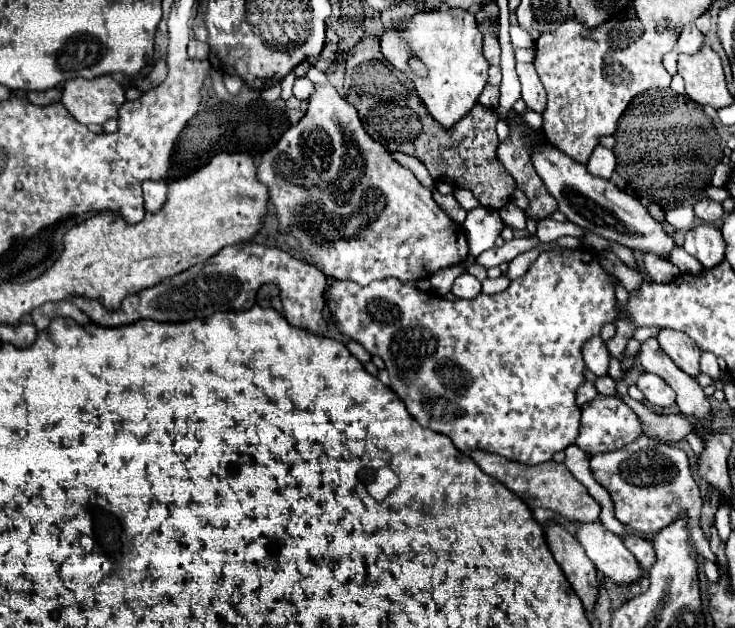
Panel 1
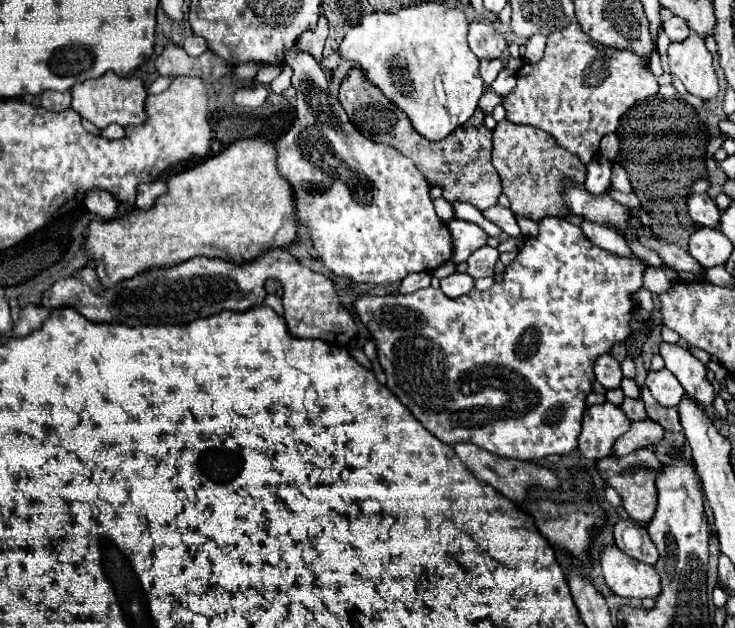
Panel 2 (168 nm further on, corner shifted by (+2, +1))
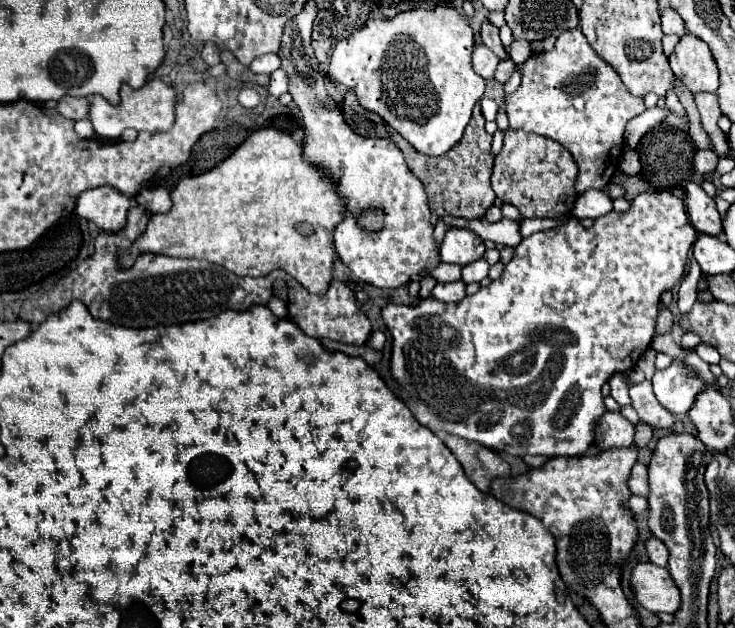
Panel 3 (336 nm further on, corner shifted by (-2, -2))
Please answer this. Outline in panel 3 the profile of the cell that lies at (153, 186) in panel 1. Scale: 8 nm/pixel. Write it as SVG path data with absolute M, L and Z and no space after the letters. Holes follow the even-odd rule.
M156 187L156 189L142 189L136 197L136 203L148 209L150 213L164 213L172 207L170 201L170 191L166 187Z

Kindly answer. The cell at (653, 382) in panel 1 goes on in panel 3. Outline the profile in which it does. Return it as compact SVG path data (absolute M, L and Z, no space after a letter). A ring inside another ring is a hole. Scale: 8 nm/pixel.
M690 353L686 359L674 359L668 369L656 371L652 385L662 407L674 415L686 415L700 389L708 385L718 387L708 367L696 353Z

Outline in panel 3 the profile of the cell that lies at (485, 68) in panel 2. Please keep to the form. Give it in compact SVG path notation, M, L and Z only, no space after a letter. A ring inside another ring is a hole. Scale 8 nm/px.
M476 45L476 47L474 47L472 65L474 65L474 71L476 71L480 77L492 79L498 63L500 63L500 59L498 59L486 45Z

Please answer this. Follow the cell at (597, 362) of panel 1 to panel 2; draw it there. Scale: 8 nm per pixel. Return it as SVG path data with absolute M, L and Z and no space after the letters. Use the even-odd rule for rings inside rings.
M604 354L602 358L596 360L596 364L594 364L594 374L596 374L596 380L598 380L606 390L620 388L622 370L620 370L620 364L618 364L610 354Z

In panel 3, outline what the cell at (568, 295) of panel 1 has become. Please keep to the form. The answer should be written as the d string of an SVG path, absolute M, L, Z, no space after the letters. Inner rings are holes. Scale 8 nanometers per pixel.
M670 191L662 193L642 193L634 199L632 209L628 213L614 213L602 215L594 221L590 229L582 227L580 219L570 217L564 225L546 229L540 233L534 233L520 241L520 245L514 251L512 261L504 267L504 273L500 279L492 281L488 287L482 287L474 295L466 295L460 303L446 303L438 301L434 297L420 299L416 305L394 305L388 303L382 307L382 319L392 335L392 357L390 357L390 373L396 379L402 401L412 411L414 419L432 429L436 435L458 435L468 441L476 441L488 449L504 451L508 455L524 457L524 455L544 455L544 457L576 457L582 455L588 445L594 441L594 427L596 421L606 413L604 401L602 401L602 385L608 381L614 373L624 373L634 367L640 355L648 349L656 325L658 315L658 301L660 293L666 289L674 289L684 271L686 271L686 259L692 243L696 241L696 229L692 227L686 205L680 197L676 197Z

